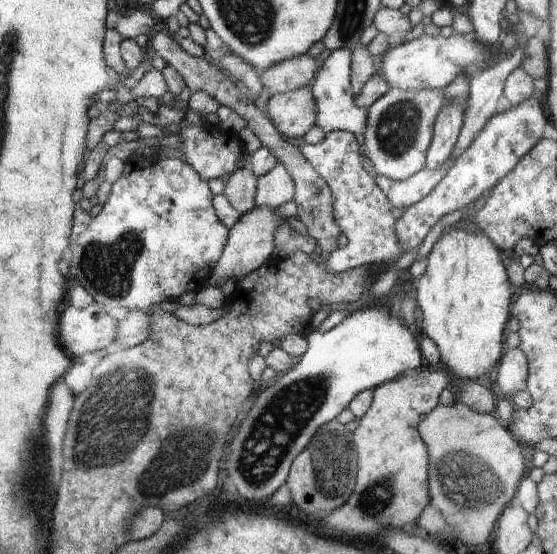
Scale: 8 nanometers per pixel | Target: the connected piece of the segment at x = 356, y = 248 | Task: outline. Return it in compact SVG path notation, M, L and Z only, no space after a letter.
M336 130L325 134L319 142L307 139L297 144L310 165L329 185L333 195L334 221L341 227L341 234L348 239L344 248L336 248L326 255L324 262L327 270L342 273L364 264L376 267L396 263L403 251L397 241L395 223L407 209L394 207L386 194L380 191L378 182L364 170L354 134Z

